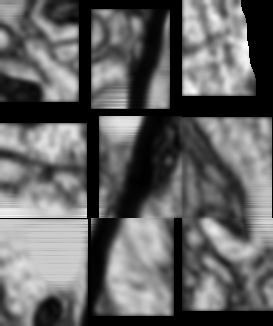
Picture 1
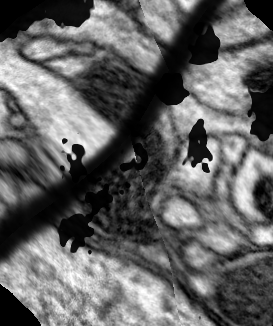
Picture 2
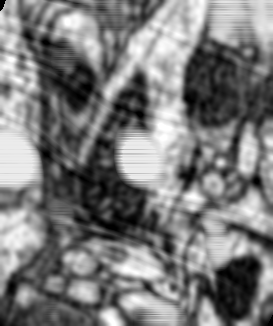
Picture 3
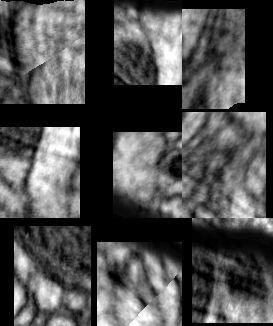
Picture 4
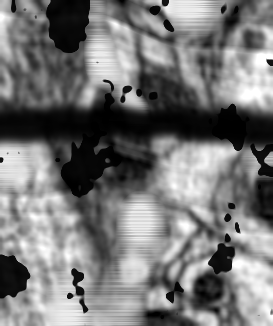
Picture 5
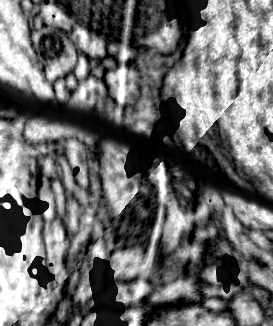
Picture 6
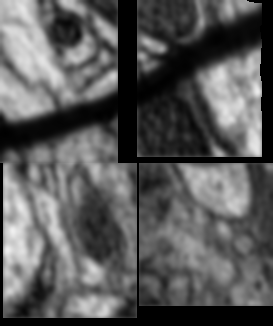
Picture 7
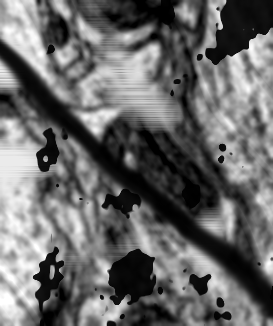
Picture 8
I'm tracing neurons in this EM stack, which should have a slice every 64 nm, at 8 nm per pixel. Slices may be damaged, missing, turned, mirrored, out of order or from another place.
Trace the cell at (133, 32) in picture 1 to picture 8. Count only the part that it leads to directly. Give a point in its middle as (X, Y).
(88, 32)

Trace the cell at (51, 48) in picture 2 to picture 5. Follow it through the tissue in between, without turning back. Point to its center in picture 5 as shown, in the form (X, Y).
(139, 17)

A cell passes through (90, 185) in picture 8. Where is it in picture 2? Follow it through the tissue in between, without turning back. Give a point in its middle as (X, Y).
(188, 117)

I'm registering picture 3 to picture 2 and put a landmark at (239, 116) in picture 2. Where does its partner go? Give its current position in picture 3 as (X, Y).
(191, 287)

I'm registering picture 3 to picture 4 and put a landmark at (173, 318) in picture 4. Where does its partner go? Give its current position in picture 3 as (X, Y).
(243, 137)

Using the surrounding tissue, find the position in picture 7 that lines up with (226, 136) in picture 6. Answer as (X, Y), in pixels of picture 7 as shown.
(200, 86)

